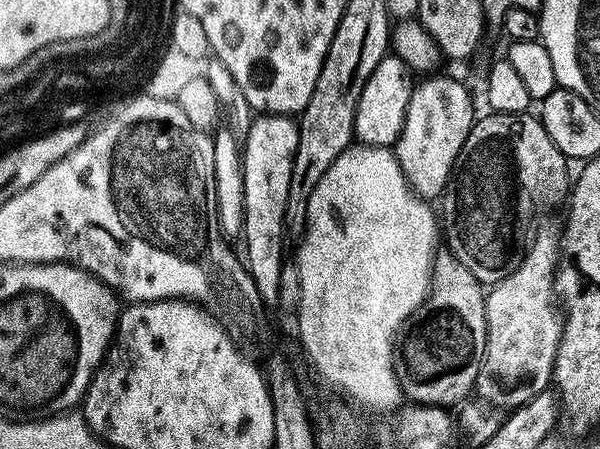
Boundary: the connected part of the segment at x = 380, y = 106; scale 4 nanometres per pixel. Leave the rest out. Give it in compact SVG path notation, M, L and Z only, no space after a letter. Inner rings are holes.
M386 54L367 79L355 109L354 136L358 144L367 147L392 148L403 133L407 105L415 86L415 73L400 57Z

